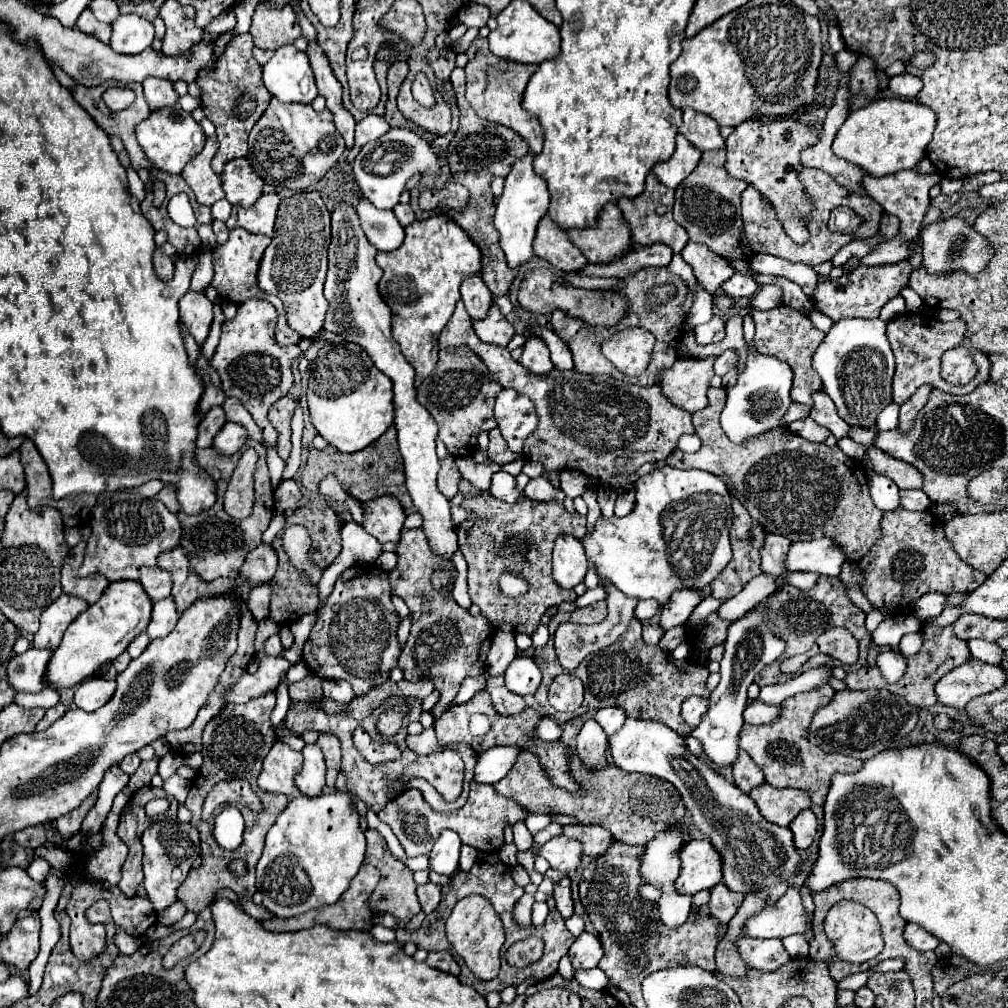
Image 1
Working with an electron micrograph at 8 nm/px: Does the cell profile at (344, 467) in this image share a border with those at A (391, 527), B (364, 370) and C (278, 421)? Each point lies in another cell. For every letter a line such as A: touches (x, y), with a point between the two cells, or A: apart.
A: touches (387, 495)
B: touches (362, 448)
C: apart

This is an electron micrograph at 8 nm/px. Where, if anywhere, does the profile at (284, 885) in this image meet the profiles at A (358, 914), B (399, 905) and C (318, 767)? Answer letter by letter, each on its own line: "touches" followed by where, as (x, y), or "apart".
A: touches (322, 906)
B: touches (365, 847)
C: touches (309, 795)

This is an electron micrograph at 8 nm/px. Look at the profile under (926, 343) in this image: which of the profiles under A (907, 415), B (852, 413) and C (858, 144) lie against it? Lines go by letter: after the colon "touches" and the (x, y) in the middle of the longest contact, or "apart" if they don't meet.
A: touches (916, 391)
B: touches (894, 360)
C: apart

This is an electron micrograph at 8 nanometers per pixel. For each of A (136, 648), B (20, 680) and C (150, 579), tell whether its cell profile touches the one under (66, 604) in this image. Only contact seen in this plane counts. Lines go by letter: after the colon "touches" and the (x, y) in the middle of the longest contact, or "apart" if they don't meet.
A: apart
B: touches (43, 648)
C: apart

